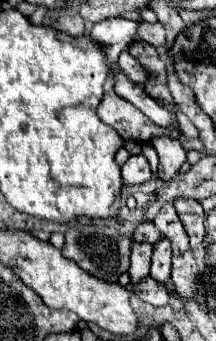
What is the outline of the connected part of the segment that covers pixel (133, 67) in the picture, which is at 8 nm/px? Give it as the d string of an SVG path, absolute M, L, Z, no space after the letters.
M124 50L124 52L120 54L120 70L122 70L122 72L126 74L126 78L132 80L134 84L144 84L146 78L148 78L146 70L140 66L138 60L134 60L134 58L128 54L128 50Z

